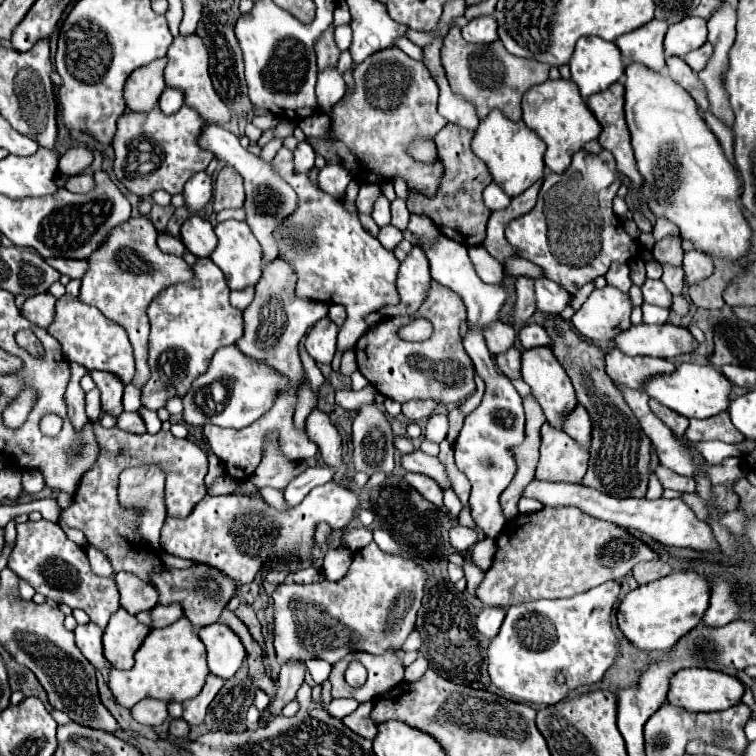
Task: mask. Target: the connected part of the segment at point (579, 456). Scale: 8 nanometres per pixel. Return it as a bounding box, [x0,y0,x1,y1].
[536,424,588,484]

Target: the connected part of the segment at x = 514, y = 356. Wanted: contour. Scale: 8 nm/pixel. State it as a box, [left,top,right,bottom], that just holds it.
[494,348,520,380]

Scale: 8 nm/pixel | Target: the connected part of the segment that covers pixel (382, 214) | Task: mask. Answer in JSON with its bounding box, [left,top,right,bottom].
[372,196,390,228]

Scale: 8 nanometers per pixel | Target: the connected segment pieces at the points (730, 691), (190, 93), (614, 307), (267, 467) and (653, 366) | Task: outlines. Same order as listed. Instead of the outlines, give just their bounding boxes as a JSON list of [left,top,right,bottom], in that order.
[[668,668,744,712],[164,36,230,124],[572,286,630,342],[250,438,308,490],[606,348,674,388]]

